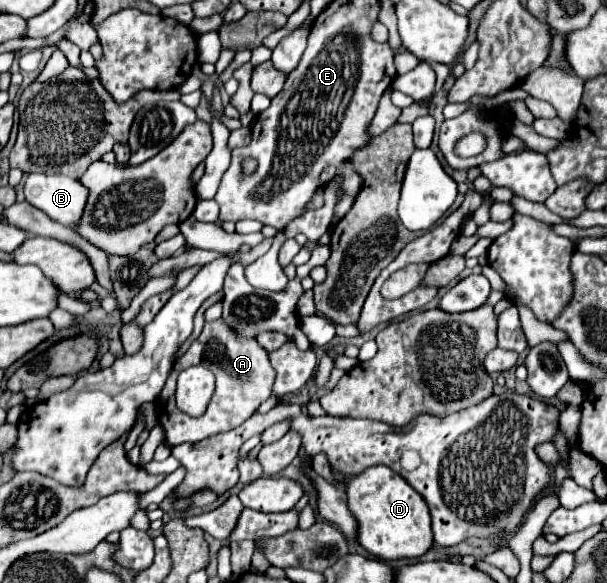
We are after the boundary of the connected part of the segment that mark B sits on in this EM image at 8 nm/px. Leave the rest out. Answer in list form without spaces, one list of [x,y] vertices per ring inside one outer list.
[[[29,174],[25,180],[25,198],[51,220],[65,226],[77,226],[89,198],[89,188],[69,176]]]

